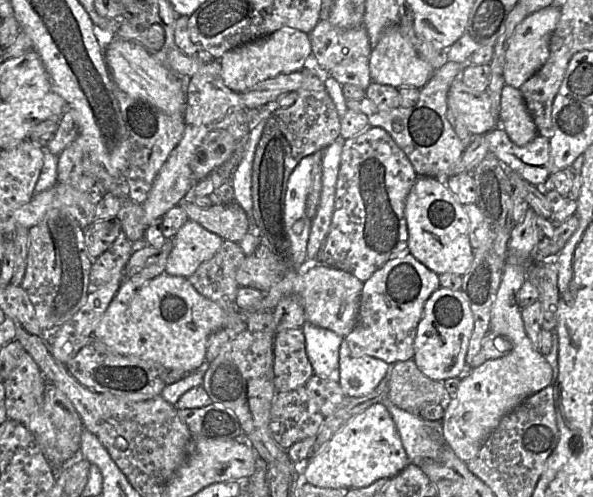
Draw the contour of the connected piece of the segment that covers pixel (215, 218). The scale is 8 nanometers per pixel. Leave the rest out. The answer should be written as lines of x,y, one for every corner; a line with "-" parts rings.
185,197
178,205
186,212
189,219
199,223
208,231
235,243
249,232
247,216
236,202
200,208
193,200
192,197

